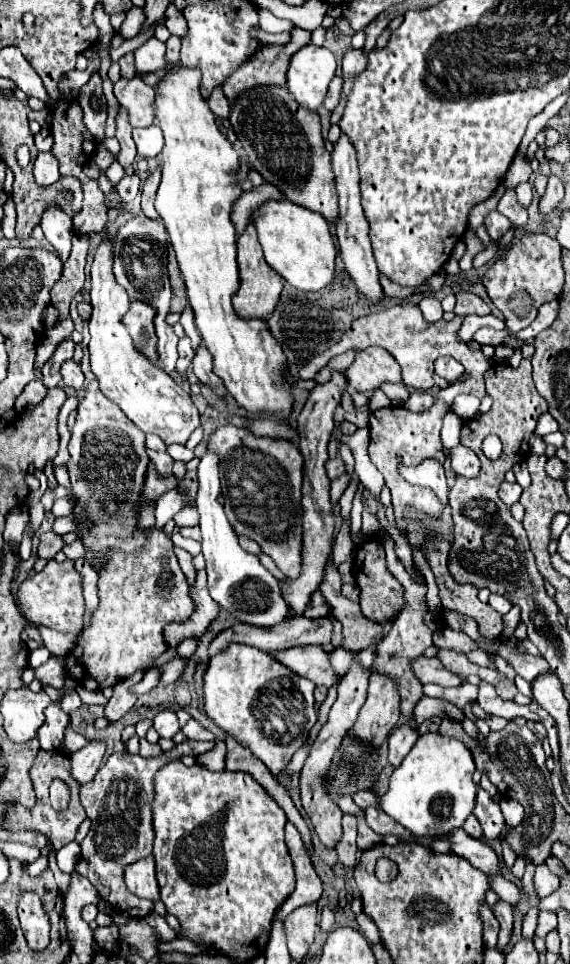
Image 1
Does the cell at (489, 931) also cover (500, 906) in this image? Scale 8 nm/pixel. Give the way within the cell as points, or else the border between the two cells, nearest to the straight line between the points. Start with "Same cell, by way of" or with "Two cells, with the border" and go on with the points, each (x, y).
Two cells, with the border (492, 909), (493, 913), (495, 914), (495, 917), (499, 920), (500, 923), (498, 943), (496, 947)

